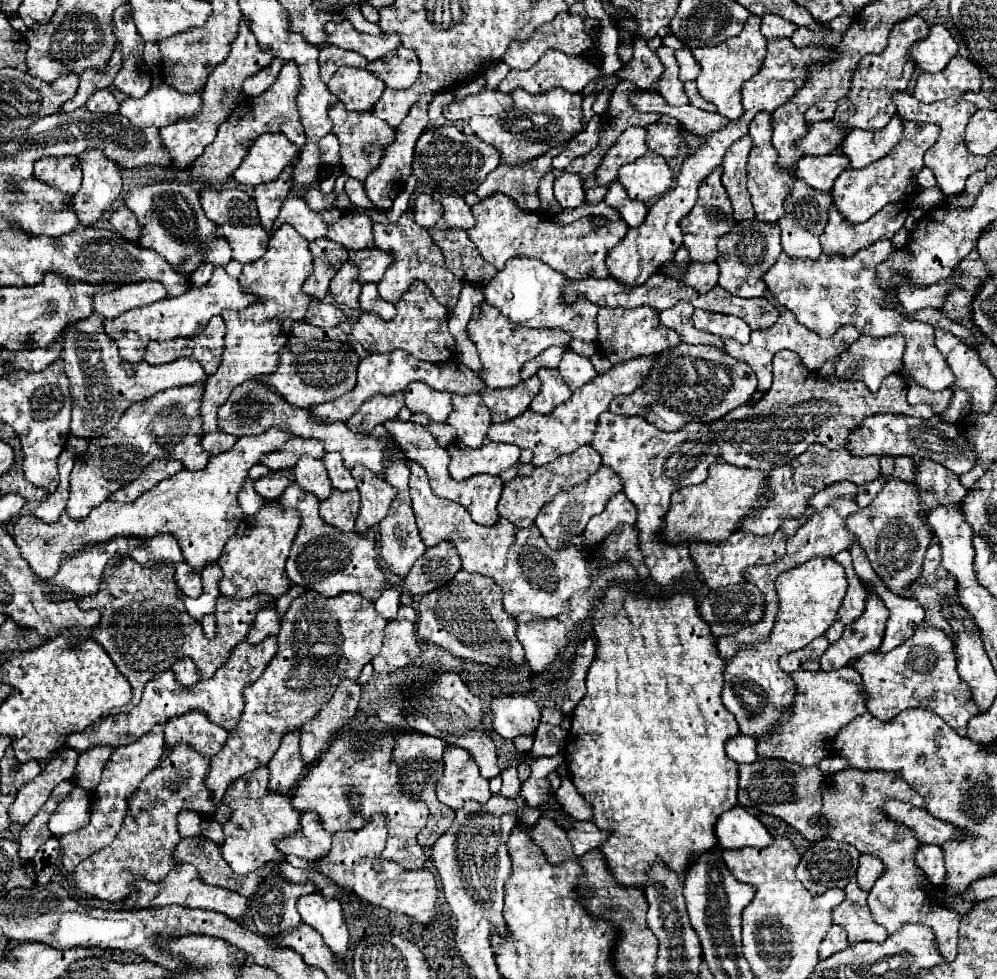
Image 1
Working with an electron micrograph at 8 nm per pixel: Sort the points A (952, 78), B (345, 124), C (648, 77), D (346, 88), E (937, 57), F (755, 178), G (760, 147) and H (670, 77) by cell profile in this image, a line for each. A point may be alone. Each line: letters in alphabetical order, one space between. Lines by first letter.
A
B
C
D
E
F G
H

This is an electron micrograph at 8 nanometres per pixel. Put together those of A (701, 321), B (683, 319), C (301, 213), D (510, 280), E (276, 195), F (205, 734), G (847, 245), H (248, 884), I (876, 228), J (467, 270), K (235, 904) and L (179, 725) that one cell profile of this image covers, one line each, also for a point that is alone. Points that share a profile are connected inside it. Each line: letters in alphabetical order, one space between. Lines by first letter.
A
B
C
D
E
F L
G I
H
J
K

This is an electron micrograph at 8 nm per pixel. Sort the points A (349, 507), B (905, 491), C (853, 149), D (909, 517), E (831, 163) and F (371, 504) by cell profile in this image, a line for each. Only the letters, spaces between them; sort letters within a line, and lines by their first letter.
A
B D
C
E
F

